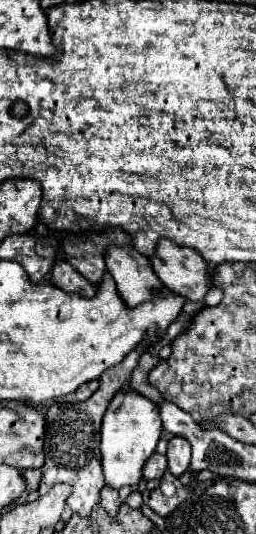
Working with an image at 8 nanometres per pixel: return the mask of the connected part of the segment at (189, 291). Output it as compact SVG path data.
M164 239L158 243L156 255L150 261L160 281L180 297L202 301L212 287L212 269L194 249Z

